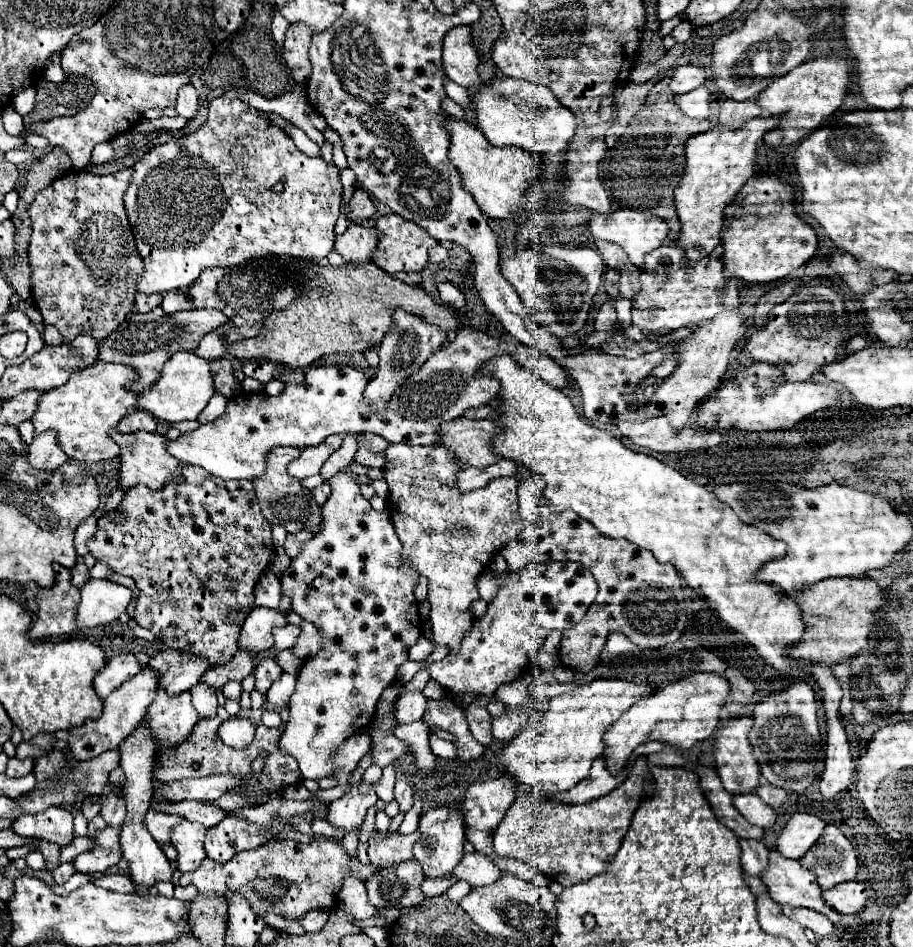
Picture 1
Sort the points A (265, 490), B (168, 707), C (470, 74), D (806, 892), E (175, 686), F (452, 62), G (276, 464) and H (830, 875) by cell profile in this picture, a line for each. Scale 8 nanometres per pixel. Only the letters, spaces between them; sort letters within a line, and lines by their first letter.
A G
B
C F
D
E
H

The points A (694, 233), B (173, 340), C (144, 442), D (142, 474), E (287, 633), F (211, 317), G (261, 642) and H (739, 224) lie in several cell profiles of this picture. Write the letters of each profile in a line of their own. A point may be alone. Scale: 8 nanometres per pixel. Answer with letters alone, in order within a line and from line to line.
A
B F
C D
E
G
H

